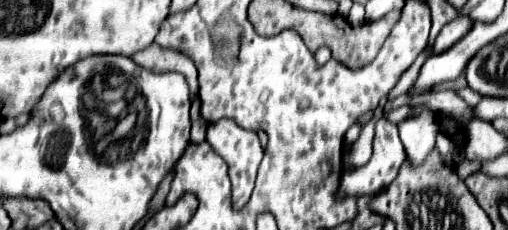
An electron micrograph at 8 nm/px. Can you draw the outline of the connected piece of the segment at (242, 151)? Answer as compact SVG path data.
M222 118L222 120L208 126L208 138L206 140L214 148L214 152L220 154L224 158L224 162L228 164L228 176L232 182L232 208L240 210L250 200L254 180L256 180L256 170L258 170L258 164L262 160L262 146L258 142L258 136L252 130L240 128L234 120Z

